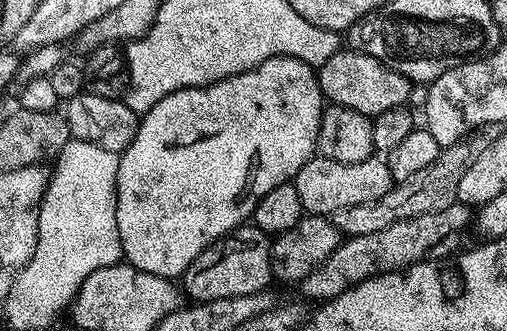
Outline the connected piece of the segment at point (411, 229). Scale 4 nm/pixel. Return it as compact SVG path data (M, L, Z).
M451 205L442 211L430 211L426 215L414 215L410 219L402 219L398 223L390 223L390 227L382 227L382 231L374 231L374 235L358 235L341 240L337 247L321 265L316 265L298 283L310 300L315 303L332 301L342 291L350 291L358 283L383 273L399 273L418 262L431 258L432 253L443 241L451 239L455 233L460 233L468 225L469 206Z

